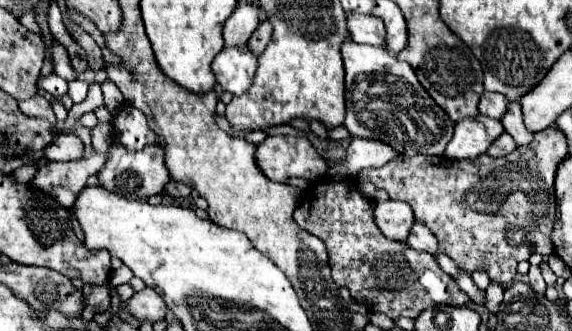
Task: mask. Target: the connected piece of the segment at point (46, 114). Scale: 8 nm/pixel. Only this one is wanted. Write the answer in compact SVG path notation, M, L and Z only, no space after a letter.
M33 95L33 97L27 99L27 101L19 101L19 109L21 109L27 117L49 121L53 131L55 131L55 123L59 123L57 117L55 117L55 113L53 113L53 109L51 109L51 103L49 103L45 97L41 97L41 95Z

